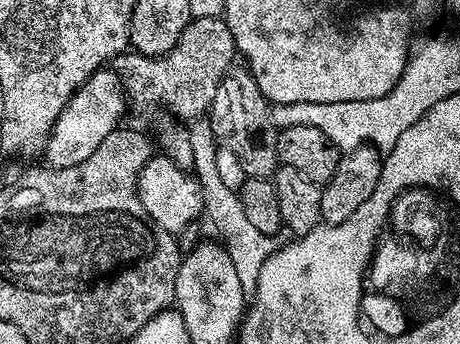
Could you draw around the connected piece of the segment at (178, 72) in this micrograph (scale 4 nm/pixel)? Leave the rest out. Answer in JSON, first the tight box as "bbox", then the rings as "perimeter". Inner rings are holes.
{"bbox":[111,16,236,121],"perimeter":[[[222,16],[193,18],[173,49],[161,56],[124,51],[111,61],[128,106],[145,111],[163,105],[166,112],[183,121],[200,118],[213,103],[219,81],[236,60],[231,31]],[[234,59],[234,60],[233,60]]]}

